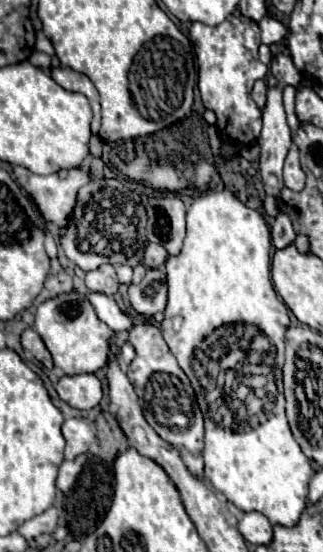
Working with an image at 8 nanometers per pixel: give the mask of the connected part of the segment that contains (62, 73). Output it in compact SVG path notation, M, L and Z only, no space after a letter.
M55 67L51 69L51 77L67 91L77 91L77 93L83 93L87 99L89 99L89 105L93 109L93 121L91 121L91 131L93 135L97 135L99 131L99 121L101 121L101 107L99 107L99 93L97 89L93 87L93 83L81 75L81 73L75 73L71 69L61 69L61 67Z

